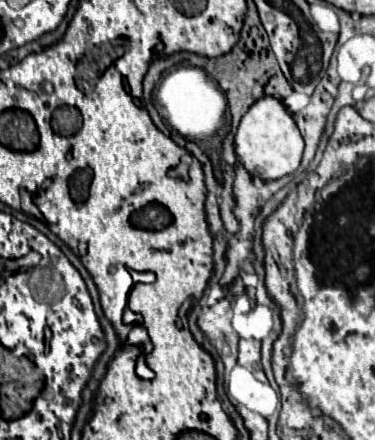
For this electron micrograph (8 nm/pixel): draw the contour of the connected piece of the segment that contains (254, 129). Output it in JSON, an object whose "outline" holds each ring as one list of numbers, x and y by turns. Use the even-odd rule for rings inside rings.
{"outline":[[263,97,255,101,243,115,235,133,235,151,239,161,247,167,247,171,251,171,251,175,263,179,279,179,295,173,299,169,303,149,305,141,293,115,287,111,283,101,275,97]]}

